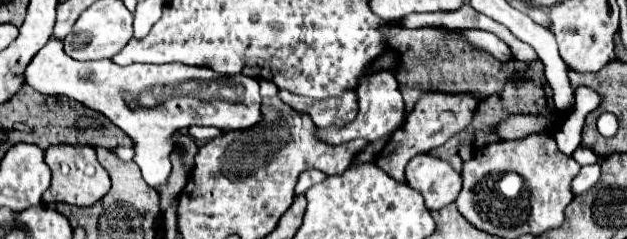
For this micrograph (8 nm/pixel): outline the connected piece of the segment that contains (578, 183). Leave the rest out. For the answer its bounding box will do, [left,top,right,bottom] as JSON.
[571,163,601,195]

